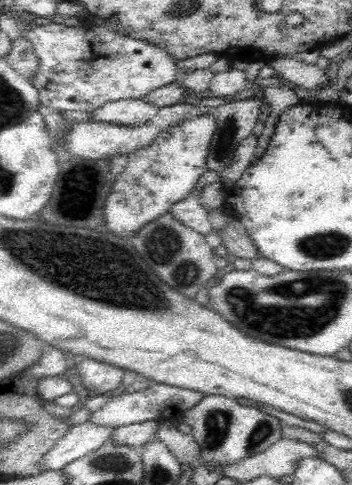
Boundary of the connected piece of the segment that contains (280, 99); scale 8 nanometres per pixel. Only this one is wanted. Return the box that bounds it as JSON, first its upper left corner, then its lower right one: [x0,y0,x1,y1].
[251,86,300,162]

